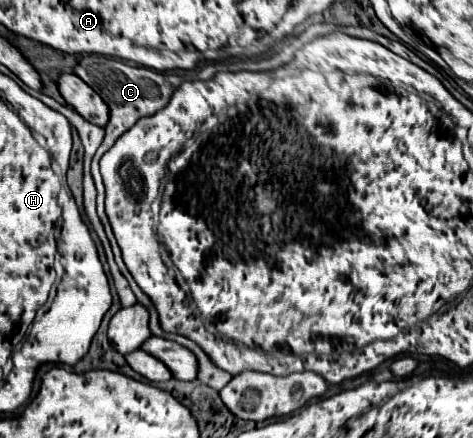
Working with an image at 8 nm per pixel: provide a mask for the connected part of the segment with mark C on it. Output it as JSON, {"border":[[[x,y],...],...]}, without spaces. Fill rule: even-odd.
{"border":[[[99,54],[83,56],[79,60],[79,64],[75,66],[75,74],[85,84],[89,84],[103,98],[103,102],[107,102],[107,106],[111,110],[109,124],[105,126],[105,132],[107,132],[105,140],[93,158],[95,164],[117,142],[117,138],[121,134],[125,134],[139,118],[145,118],[145,110],[147,110],[147,116],[153,116],[159,110],[163,110],[167,106],[173,90],[175,90],[171,84],[171,78],[167,74],[161,74],[161,72],[155,72],[149,68],[141,68],[141,66],[131,66],[131,64],[125,64],[121,60],[115,60],[109,56],[99,56]]]}

